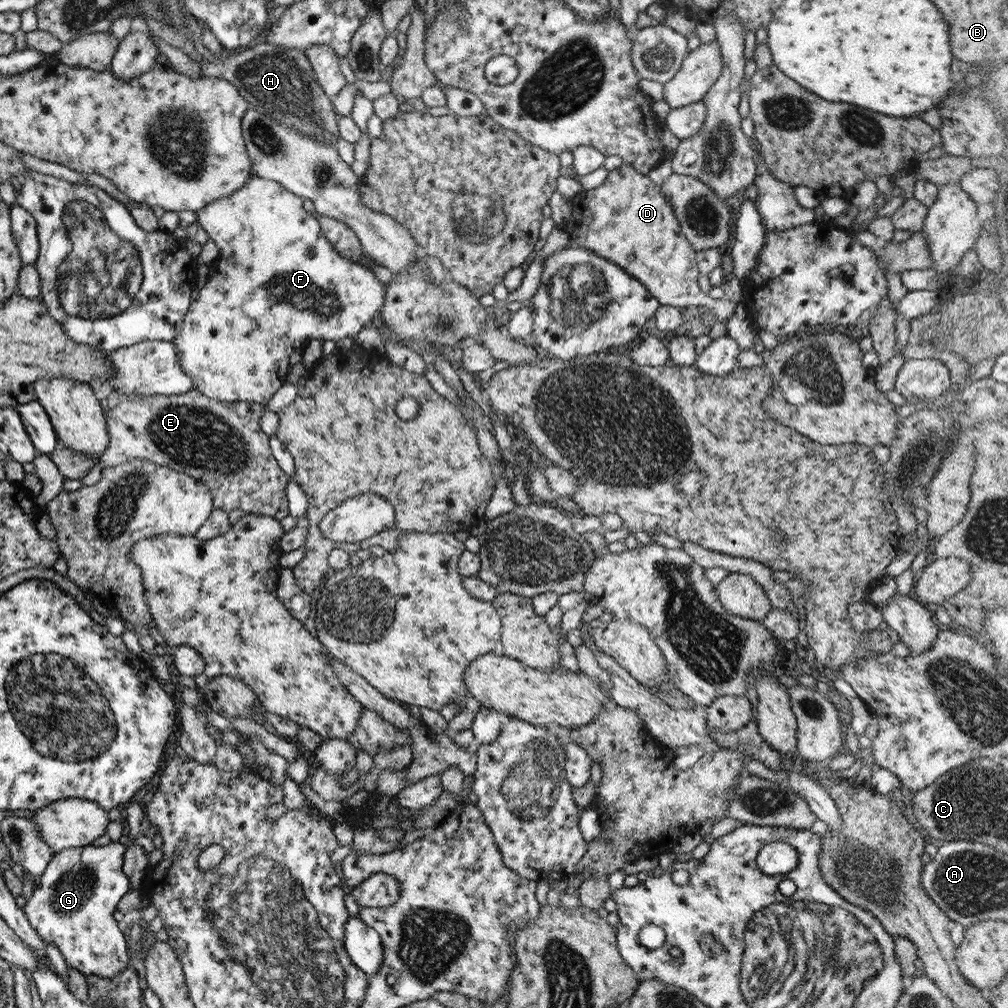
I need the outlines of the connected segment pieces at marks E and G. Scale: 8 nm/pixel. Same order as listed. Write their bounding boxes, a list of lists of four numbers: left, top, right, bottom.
[[79,389,288,520],[22,839,130,978]]

